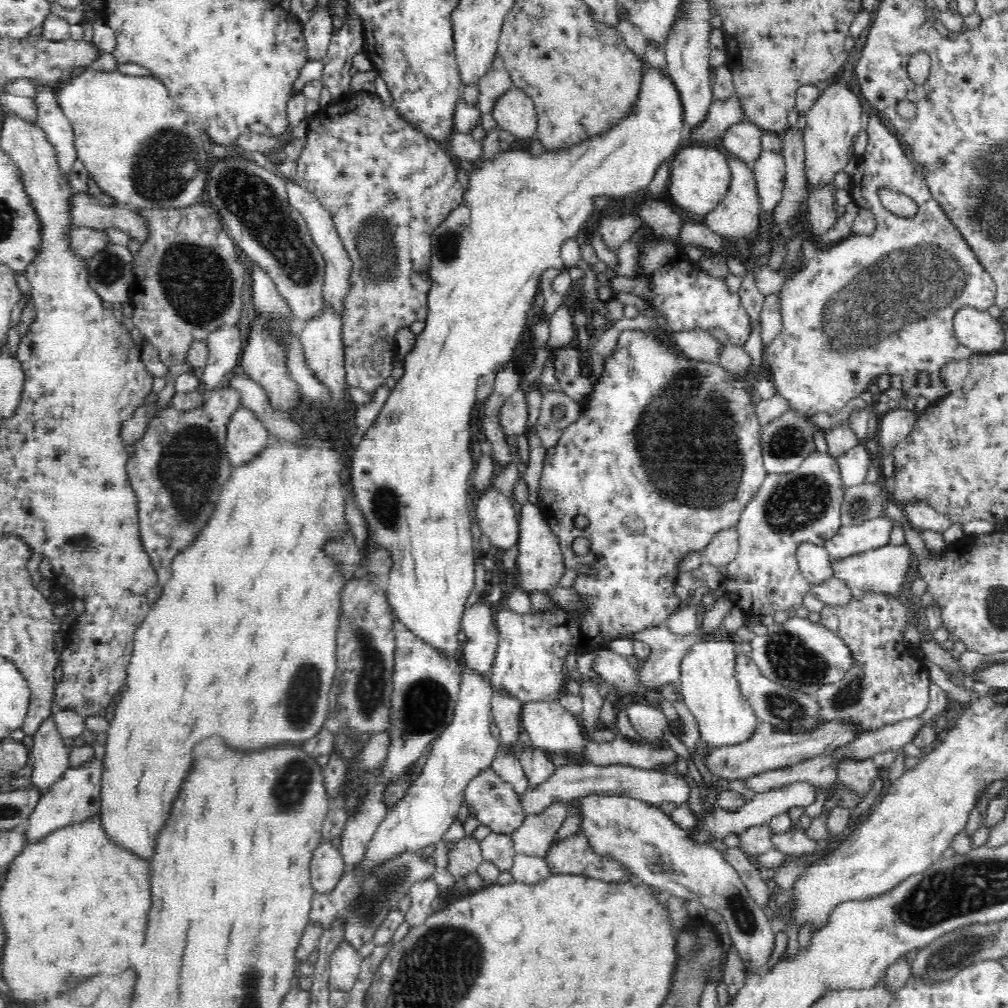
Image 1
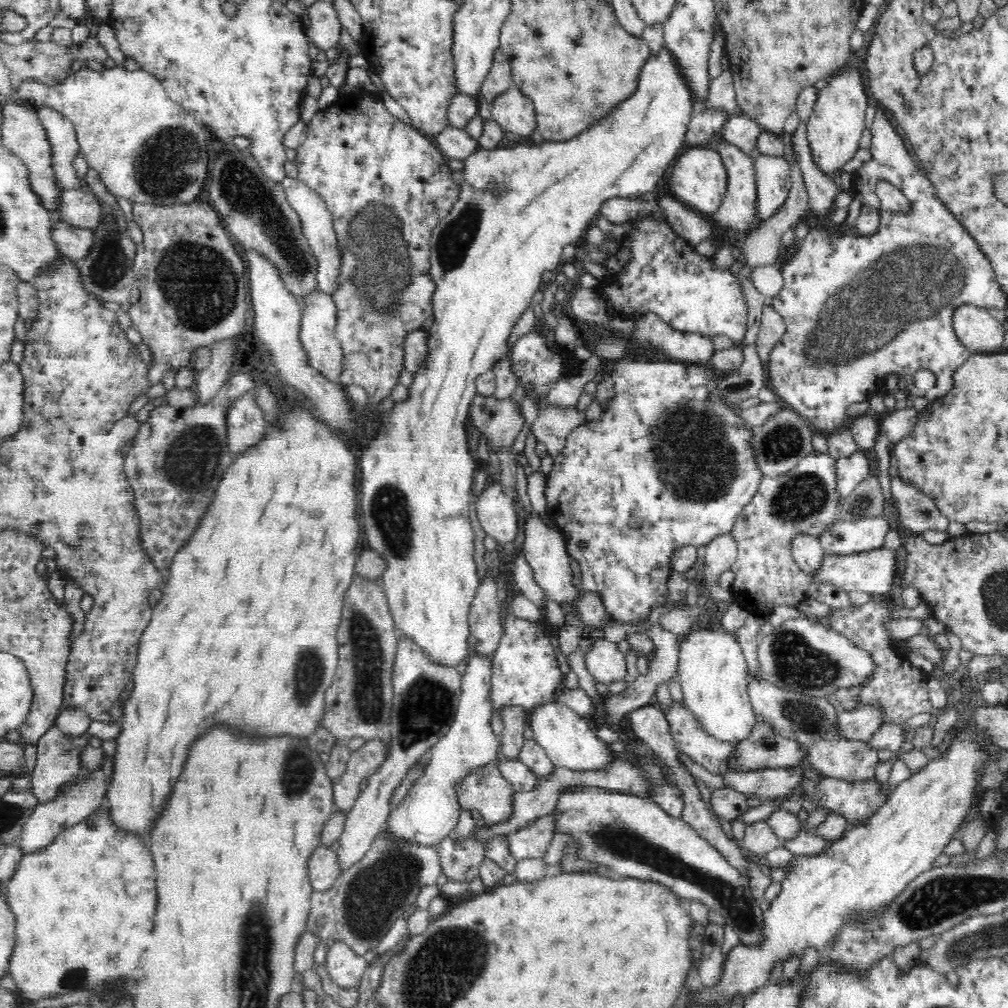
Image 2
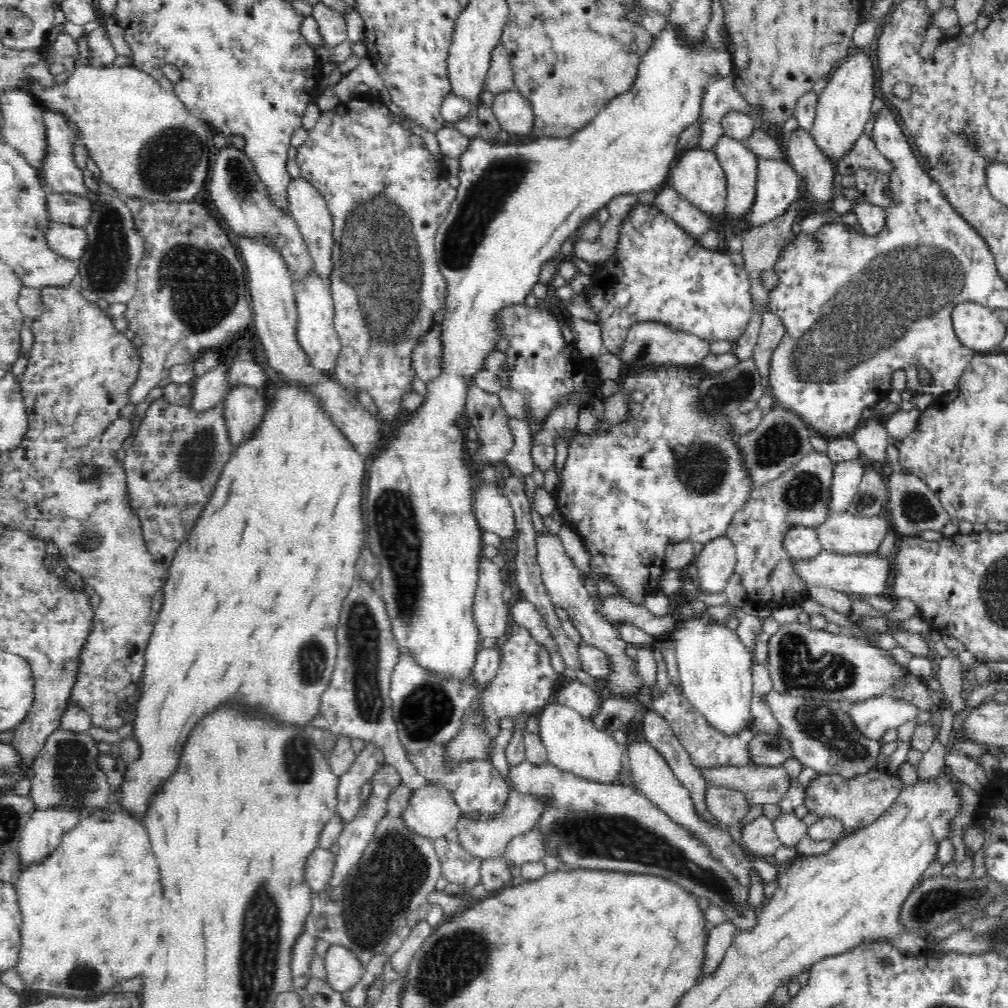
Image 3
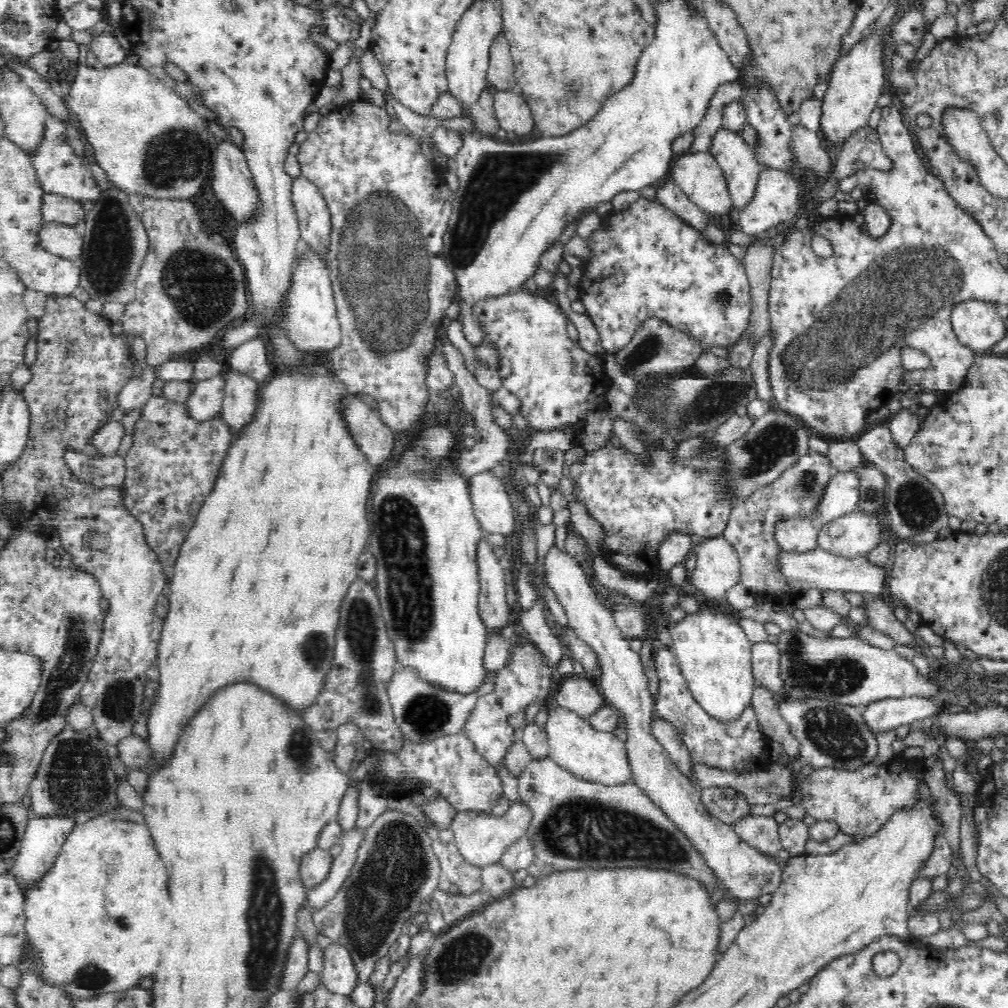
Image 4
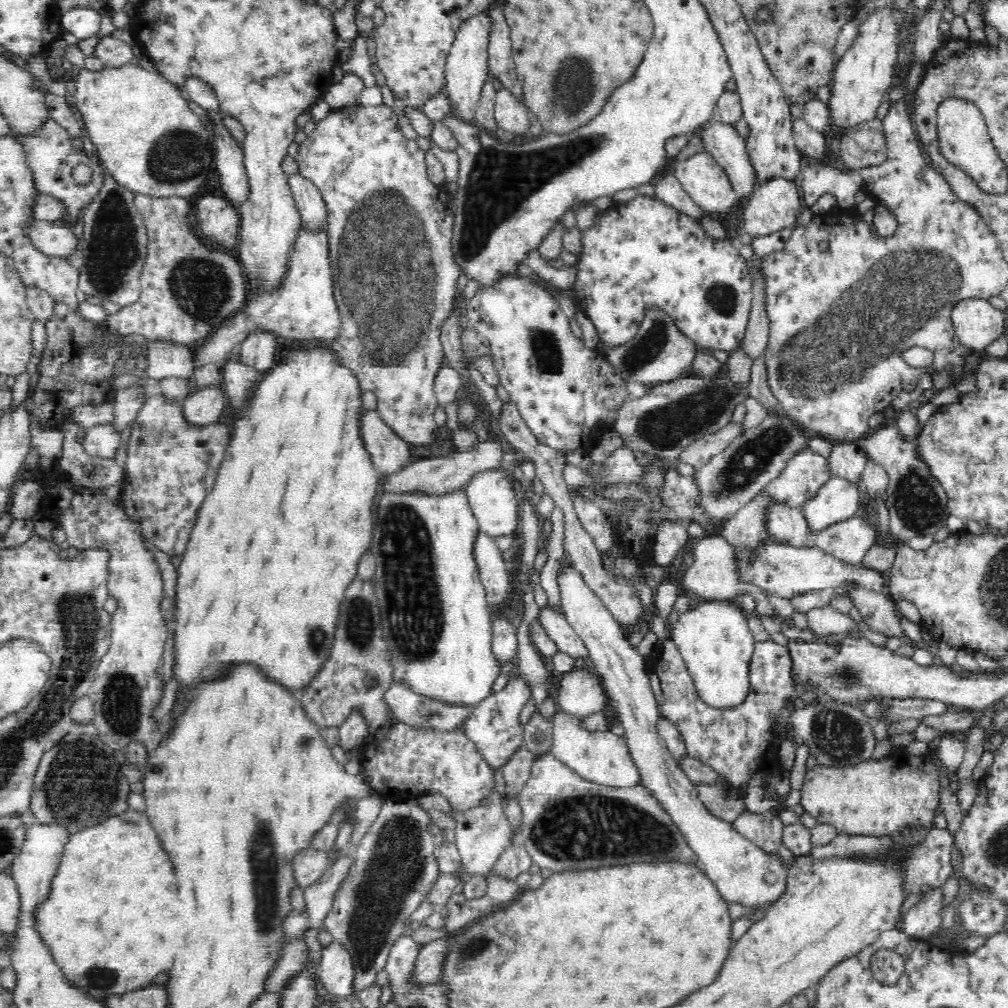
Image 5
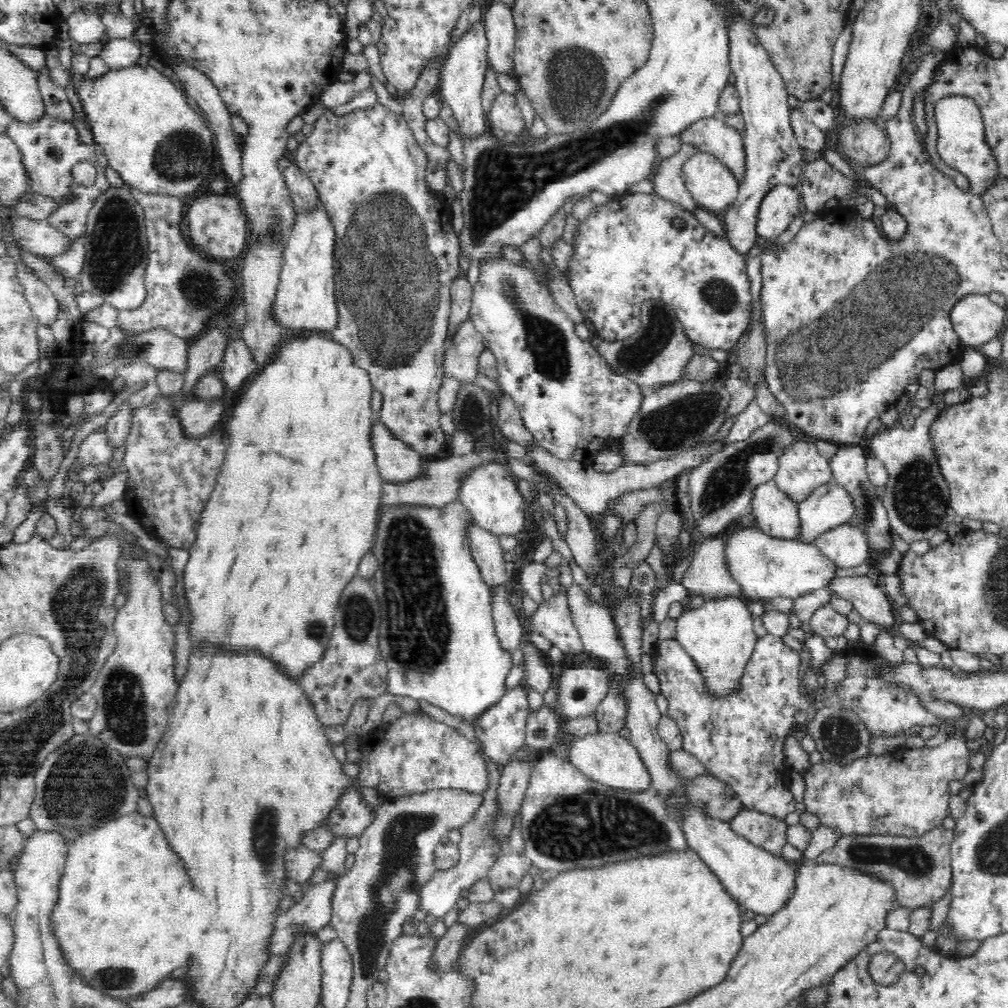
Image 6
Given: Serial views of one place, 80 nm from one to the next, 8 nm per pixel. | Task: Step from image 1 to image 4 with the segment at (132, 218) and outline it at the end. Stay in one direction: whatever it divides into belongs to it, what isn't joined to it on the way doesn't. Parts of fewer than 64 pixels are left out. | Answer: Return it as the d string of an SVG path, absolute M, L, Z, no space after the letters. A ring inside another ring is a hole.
M54 193L42 196L42 215L45 221L60 222L81 228L85 222L85 212L89 204Z

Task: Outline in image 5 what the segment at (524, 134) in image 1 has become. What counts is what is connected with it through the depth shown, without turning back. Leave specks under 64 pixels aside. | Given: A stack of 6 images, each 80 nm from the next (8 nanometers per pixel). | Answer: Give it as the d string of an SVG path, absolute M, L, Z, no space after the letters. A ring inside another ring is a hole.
M508 90L496 91L494 115L497 126L505 132L523 135L530 128L527 106Z

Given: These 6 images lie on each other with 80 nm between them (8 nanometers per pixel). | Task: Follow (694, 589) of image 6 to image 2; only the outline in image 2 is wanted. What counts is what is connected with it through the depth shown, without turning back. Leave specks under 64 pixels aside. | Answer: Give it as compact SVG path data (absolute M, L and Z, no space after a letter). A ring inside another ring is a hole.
M724 533L713 538L702 548L704 565L699 567L700 576L705 582L718 605L732 603L732 595L720 585L720 579L725 571L731 570L737 557L738 545L731 533Z

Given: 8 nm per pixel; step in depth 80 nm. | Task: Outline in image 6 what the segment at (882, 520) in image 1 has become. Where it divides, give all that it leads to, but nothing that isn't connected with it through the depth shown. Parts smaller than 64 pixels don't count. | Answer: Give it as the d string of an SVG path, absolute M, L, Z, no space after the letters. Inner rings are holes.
M854 520L823 532L812 543L840 568L860 566L869 557L868 535Z

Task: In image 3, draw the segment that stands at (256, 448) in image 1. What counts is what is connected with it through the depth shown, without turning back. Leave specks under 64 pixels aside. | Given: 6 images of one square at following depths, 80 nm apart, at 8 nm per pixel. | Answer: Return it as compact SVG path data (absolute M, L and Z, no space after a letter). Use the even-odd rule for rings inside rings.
M238 386L227 390L224 400L224 418L233 448L250 440L264 421L266 404L256 388Z

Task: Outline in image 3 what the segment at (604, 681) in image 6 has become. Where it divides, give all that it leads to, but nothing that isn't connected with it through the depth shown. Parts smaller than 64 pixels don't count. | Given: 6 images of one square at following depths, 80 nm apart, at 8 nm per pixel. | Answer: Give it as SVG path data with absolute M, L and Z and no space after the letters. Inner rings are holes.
M580 681L563 683L557 690L558 704L572 708L586 718L589 718L592 712L601 706L603 697L598 690Z

